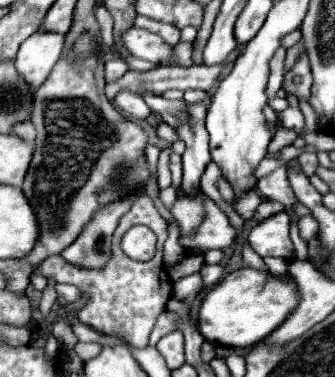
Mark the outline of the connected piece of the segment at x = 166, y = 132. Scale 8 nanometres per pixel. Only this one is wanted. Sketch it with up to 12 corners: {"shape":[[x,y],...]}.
{"shape":[[168,124],[156,126],[156,136],[174,144],[180,136]]}

